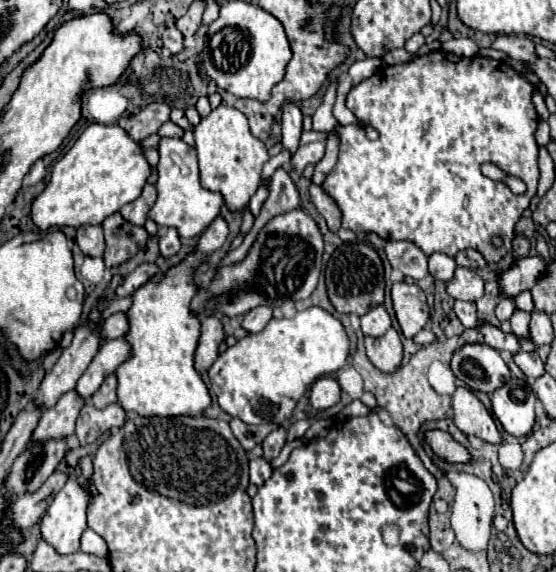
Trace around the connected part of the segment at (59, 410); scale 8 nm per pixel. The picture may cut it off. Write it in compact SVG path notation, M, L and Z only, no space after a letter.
M66 392L54 408L44 410L40 414L40 422L36 430L32 432L32 442L48 442L48 438L70 438L74 434L74 422L78 418L80 408L84 406L84 400L74 392Z

